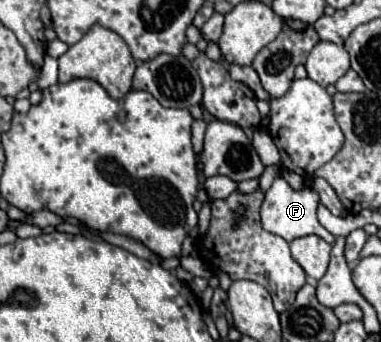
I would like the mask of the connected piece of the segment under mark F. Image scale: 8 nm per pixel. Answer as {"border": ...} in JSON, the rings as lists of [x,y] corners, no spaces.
{"border":[[[282,176],[274,178],[274,184],[270,186],[270,190],[264,194],[264,202],[260,206],[260,220],[262,220],[262,228],[282,236],[286,242],[292,242],[294,238],[300,236],[308,236],[308,234],[318,234],[322,236],[328,244],[334,244],[334,236],[318,222],[316,218],[316,206],[318,206],[318,194],[312,188],[304,188],[304,190],[294,190]]]}

